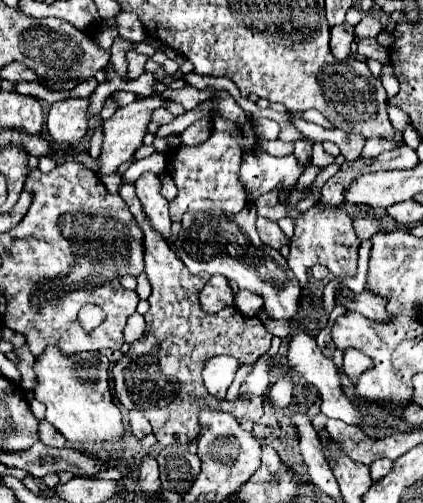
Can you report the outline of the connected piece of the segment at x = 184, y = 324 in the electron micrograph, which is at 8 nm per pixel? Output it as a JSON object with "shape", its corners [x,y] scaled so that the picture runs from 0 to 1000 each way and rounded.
{"shape":[[[288,362],[284,390],[336,453],[345,545],[359,565],[359,584],[350,592],[355,616],[340,624],[345,660],[312,680],[307,696],[265,736],[274,763],[270,771],[288,807],[303,815],[331,815],[359,843],[374,879],[388,887],[459,879],[473,859],[468,819],[478,819],[478,811],[544,819],[558,827],[558,835],[610,839],[624,819],[619,807],[582,807],[496,787],[478,755],[478,736],[496,712],[520,704],[558,712],[572,728],[596,724],[605,712],[634,700],[643,664],[634,664],[610,632],[586,632],[553,608],[534,608],[511,624],[478,616],[468,588],[492,549],[440,541],[440,529],[416,513],[402,485],[355,449],[317,382],[317,366]]]}

